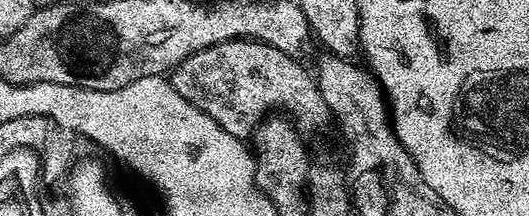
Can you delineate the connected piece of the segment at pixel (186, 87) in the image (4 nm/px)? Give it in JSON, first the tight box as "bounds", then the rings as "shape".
{"bounds":[169,38,295,140],"shape":[[[234,38],[231,42],[219,42],[216,46],[190,54],[186,60],[170,71],[169,81],[176,92],[185,96],[185,100],[189,100],[189,104],[193,104],[201,112],[208,114],[217,124],[221,124],[225,132],[243,140],[246,139],[246,134],[248,137],[255,127],[268,117],[267,102],[275,102],[275,70],[287,70],[287,74],[291,74],[291,70],[295,70],[295,61],[292,55],[264,42]]]}

